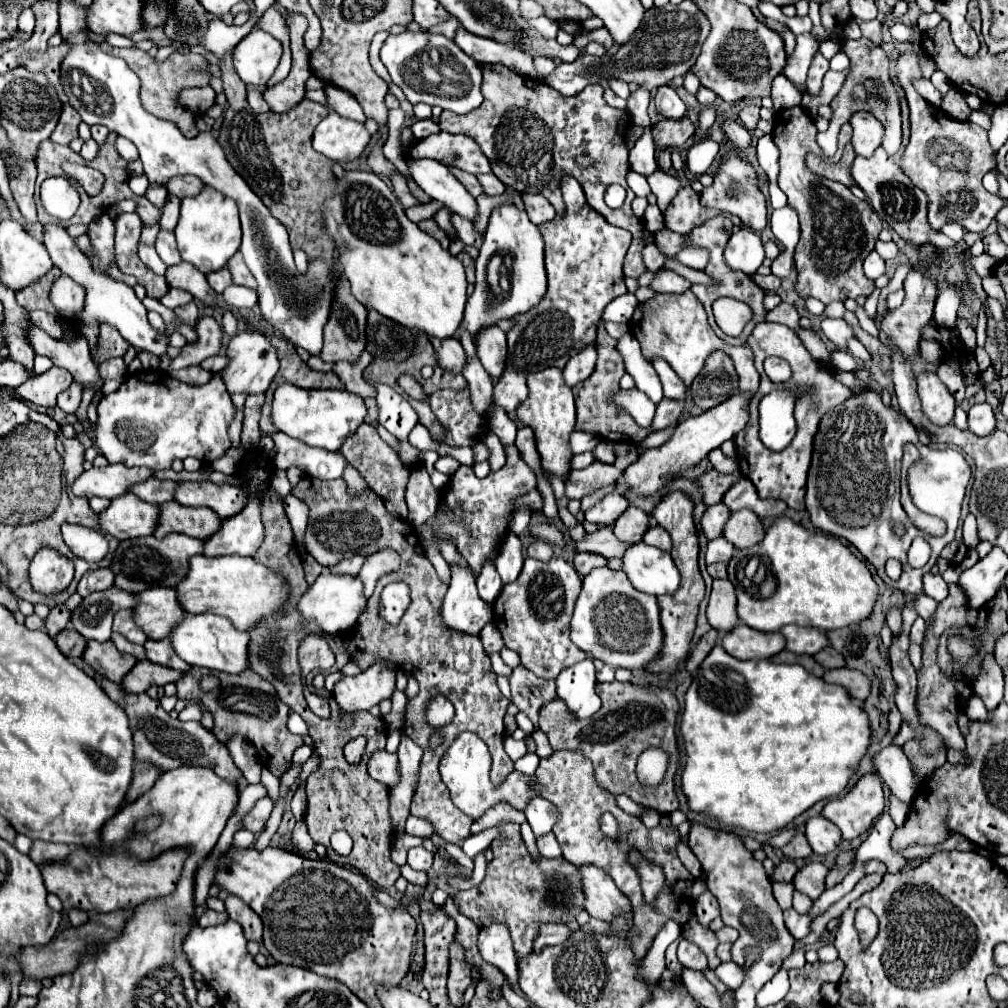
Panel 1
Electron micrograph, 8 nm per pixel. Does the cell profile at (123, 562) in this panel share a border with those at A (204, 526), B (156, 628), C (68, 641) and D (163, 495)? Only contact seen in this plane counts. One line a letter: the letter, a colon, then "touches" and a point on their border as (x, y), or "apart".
A: touches (177, 532)
B: touches (155, 586)
C: apart
D: apart

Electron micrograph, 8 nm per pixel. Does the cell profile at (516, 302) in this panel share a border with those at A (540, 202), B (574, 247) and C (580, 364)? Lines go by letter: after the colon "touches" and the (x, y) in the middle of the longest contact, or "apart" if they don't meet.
A: touches (530, 219)
B: touches (545, 275)
C: apart

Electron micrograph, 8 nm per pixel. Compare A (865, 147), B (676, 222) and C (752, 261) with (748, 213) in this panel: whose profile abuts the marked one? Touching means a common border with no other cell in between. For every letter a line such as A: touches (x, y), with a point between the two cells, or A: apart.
A: apart
B: touches (703, 204)
C: touches (750, 228)

